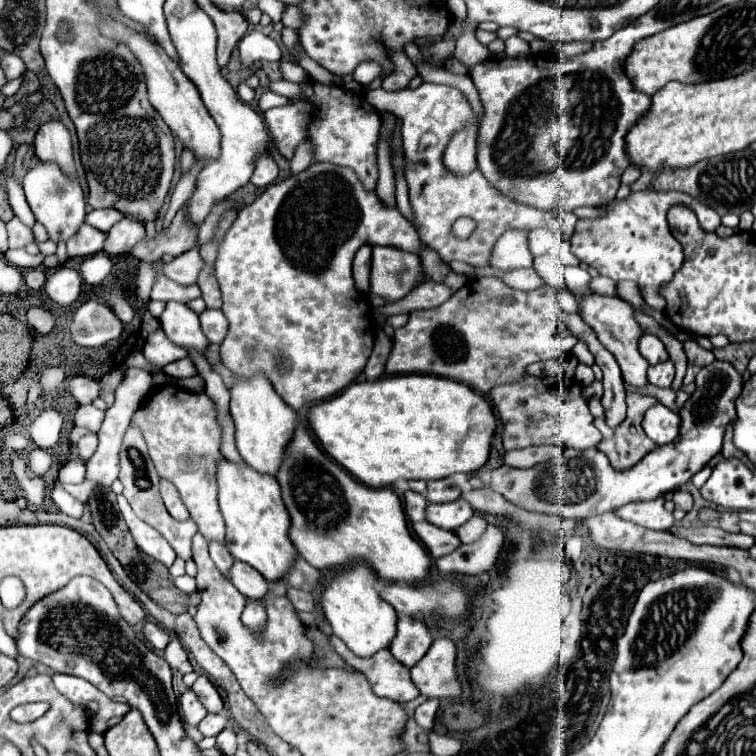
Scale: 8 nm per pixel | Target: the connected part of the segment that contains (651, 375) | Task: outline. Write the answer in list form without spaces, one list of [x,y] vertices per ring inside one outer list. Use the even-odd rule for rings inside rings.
[[[664,361],[658,365],[652,365],[648,369],[648,381],[656,387],[670,387],[674,379],[674,363],[672,361]]]

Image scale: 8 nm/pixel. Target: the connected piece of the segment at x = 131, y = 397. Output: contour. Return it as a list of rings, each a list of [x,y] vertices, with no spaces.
[[[128,369],[116,389],[116,399],[112,403],[112,407],[106,411],[106,417],[102,421],[102,427],[98,431],[98,449],[96,453],[86,461],[86,477],[80,485],[72,485],[70,487],[70,493],[82,501],[82,503],[88,503],[90,495],[100,489],[100,487],[110,487],[116,477],[118,477],[118,451],[120,451],[120,443],[122,443],[122,435],[134,415],[134,411],[142,405],[142,399],[146,397],[146,393],[150,391],[150,375],[142,369]]]

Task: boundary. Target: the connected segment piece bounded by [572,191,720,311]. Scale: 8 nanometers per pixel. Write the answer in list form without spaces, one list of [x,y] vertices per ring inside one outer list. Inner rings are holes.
[[[640,191],[630,193],[630,197],[626,197],[624,201],[612,201],[608,205],[610,213],[606,217],[580,219],[572,235],[572,253],[580,261],[596,267],[604,277],[610,277],[614,281],[636,281],[646,305],[654,311],[664,311],[666,299],[660,293],[660,285],[670,283],[684,263],[682,245],[672,237],[666,221],[666,213],[674,205],[692,209],[704,231],[714,231],[720,225],[716,211],[712,211],[704,203],[698,203],[696,199],[690,199],[688,195],[680,195],[680,191]]]

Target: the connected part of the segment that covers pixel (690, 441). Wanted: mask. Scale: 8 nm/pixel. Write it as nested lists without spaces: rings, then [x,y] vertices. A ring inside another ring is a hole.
[[[714,361],[704,367],[696,377],[696,391],[684,403],[682,417],[682,435],[668,445],[654,447],[646,457],[642,457],[634,467],[616,471],[606,455],[592,449],[564,449],[558,459],[538,463],[528,469],[498,467],[492,471],[490,489],[500,493],[510,503],[534,511],[534,513],[552,513],[566,519],[586,519],[616,511],[632,501],[650,501],[662,497],[668,491],[680,489],[690,481],[716,453],[722,449],[722,437],[728,423],[736,419],[734,401],[742,391],[742,377],[728,361]]]

